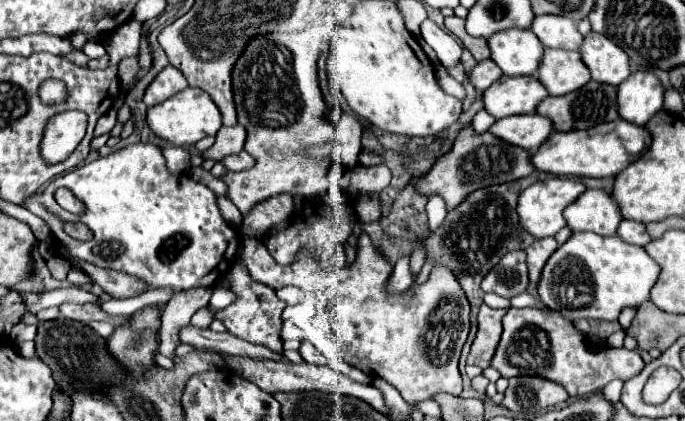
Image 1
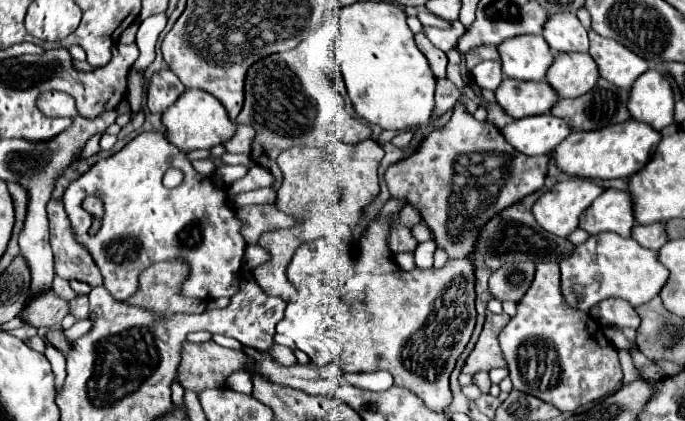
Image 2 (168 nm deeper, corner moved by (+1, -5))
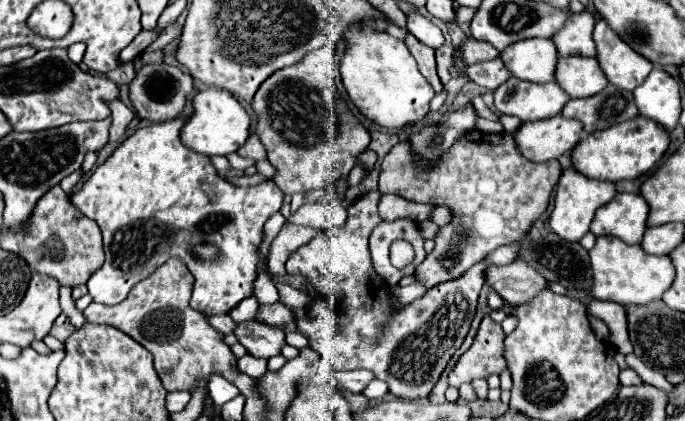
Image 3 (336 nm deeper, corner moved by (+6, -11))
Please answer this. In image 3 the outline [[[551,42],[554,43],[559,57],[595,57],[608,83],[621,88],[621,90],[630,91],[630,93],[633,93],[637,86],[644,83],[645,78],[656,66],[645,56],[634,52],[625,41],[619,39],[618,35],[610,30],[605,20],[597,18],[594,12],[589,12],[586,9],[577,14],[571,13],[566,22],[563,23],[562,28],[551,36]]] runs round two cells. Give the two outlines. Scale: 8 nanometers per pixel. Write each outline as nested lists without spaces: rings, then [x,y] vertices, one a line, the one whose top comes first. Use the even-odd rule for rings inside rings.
[[[584,9],[577,14],[571,13],[562,28],[551,36],[559,57],[595,57],[597,53],[592,36],[595,22],[597,16],[594,12]]]
[[[597,18],[592,36],[600,70],[614,87],[633,93],[656,66],[619,39],[601,18]]]

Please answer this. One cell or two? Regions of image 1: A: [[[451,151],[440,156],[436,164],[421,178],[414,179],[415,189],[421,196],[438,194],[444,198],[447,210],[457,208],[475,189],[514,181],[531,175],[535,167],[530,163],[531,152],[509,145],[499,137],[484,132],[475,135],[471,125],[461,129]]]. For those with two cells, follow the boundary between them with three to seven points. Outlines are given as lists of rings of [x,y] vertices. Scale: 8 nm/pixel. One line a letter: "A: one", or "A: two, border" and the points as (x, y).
A: one

